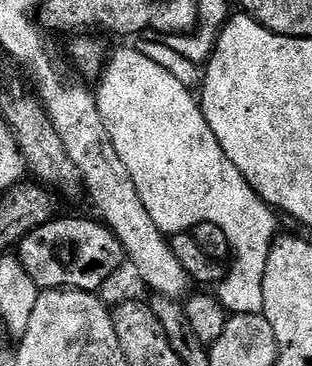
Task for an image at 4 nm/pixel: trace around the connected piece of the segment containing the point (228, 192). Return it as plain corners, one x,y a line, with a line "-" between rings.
134,46
122,48
107,59
96,84
96,95
104,130
108,130
108,138
112,138
116,154
120,154
120,162
128,166
128,174
132,174
132,182
136,182
140,202
144,202
144,210
148,210
152,222
156,222
156,226
160,226
160,230
167,234
190,232
200,226
200,222
212,222
212,226
220,226
230,243
232,263
222,283
217,285
218,299
223,302
261,302
264,298
264,266
268,266
268,254
280,232
279,217
275,209
260,199
256,190
252,190
244,174
232,166
228,154
224,154
220,142
216,142
212,126
208,126
204,118
199,97
191,89
176,82
176,78
172,78
164,66
156,66
152,58
144,58
144,54
140,54

